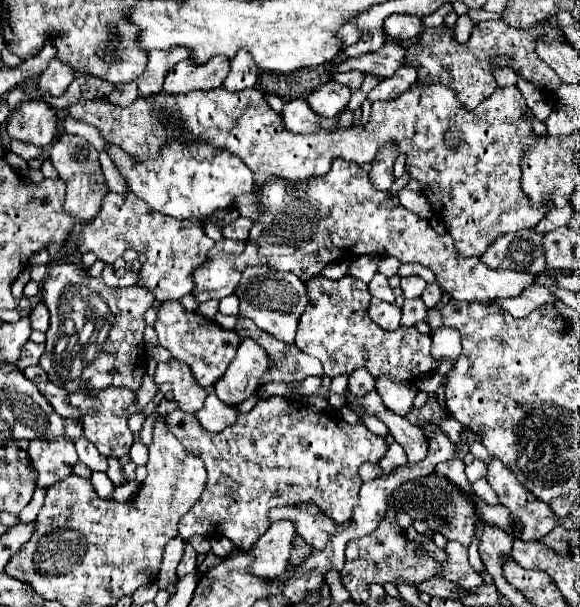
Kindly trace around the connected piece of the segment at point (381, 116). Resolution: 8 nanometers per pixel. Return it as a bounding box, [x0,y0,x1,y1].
[68,82,552,256]

